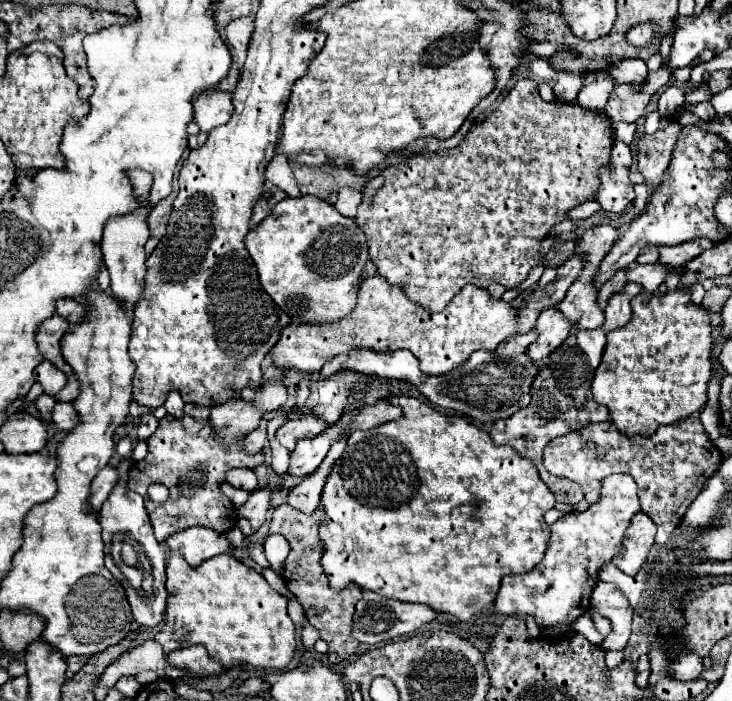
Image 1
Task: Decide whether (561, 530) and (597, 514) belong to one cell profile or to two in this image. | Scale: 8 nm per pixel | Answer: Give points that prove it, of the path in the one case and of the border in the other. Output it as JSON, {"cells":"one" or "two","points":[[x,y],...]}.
{"cells":"one","points":[[585,533]]}

